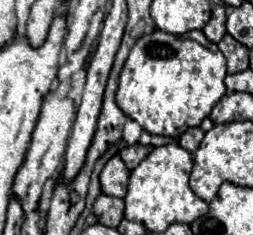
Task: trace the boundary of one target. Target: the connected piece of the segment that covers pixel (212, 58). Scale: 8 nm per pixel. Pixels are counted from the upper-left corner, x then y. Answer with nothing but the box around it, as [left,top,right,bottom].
[116,29,226,139]

